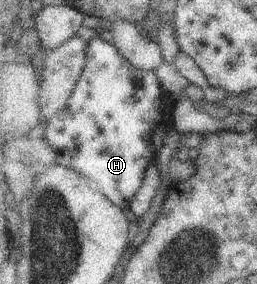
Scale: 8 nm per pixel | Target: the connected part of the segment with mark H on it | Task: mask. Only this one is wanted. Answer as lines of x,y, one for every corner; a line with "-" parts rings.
95,37
87,48
87,68
75,88
70,104
43,130
48,144
56,153
56,163
77,170
91,180
94,187
123,208
130,208
141,190
149,166
158,160
167,134
174,128
173,110
180,97
165,92
156,70
141,70
131,64
116,43

